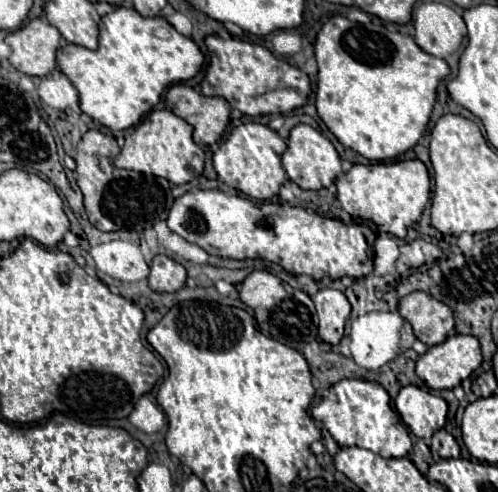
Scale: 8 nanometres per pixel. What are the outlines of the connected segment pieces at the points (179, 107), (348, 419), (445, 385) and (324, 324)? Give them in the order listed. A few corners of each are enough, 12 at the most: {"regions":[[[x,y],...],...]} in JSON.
{"regions":[[[172,85],[168,109],[194,127],[198,145],[214,145],[230,123],[222,97]],[[344,379],[312,409],[340,447],[408,457],[380,383]],[[450,335],[416,361],[430,389],[454,389],[482,363],[472,335]],[[322,289],[312,297],[318,335],[338,345],[350,303],[342,291]]]}

